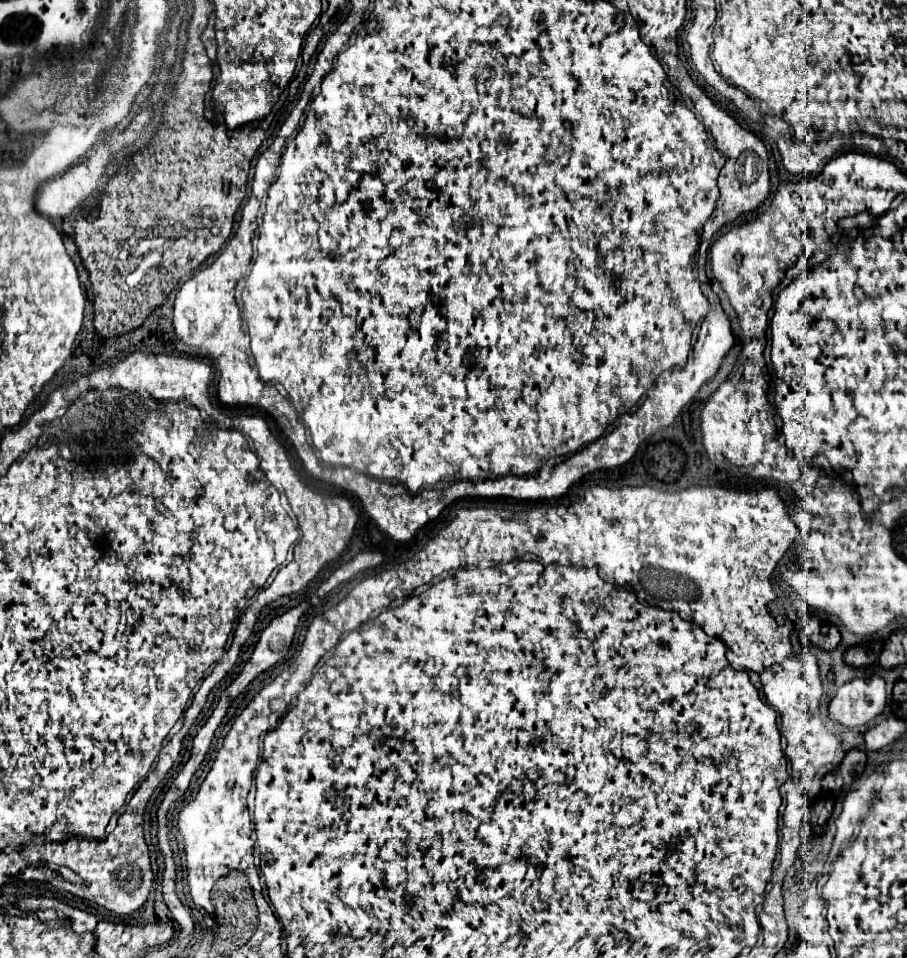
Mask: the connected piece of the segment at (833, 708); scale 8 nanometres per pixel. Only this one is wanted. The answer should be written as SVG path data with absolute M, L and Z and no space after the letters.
M874 674L840 686L830 702L830 718L842 726L862 726L882 714L886 706L884 678Z

